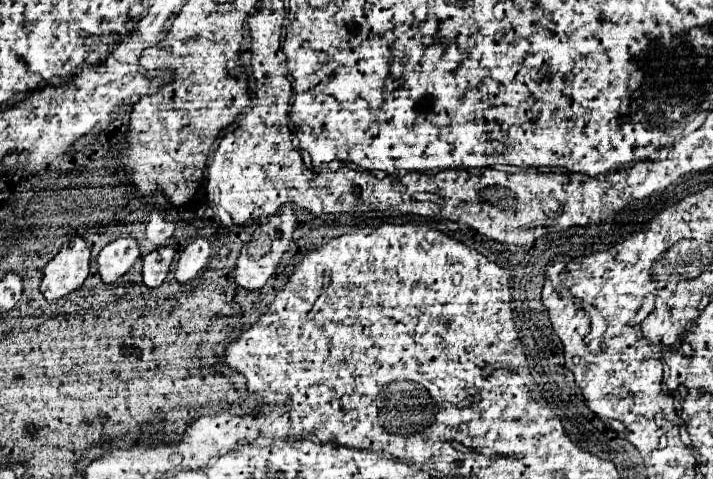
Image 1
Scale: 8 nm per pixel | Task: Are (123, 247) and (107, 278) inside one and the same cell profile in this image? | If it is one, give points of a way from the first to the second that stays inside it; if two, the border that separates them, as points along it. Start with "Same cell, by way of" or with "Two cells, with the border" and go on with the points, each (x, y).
Same cell, by way of (112, 270)

